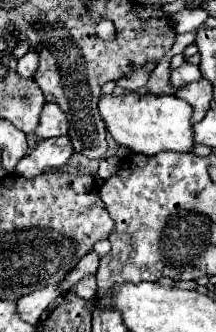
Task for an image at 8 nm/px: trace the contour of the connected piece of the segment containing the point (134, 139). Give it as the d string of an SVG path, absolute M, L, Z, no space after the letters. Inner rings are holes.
M125 93L125 95L105 95L99 99L99 113L107 125L107 131L119 145L131 147L133 153L157 155L161 151L191 153L195 149L195 133L191 125L193 107L179 101L173 95L149 95L149 93Z

